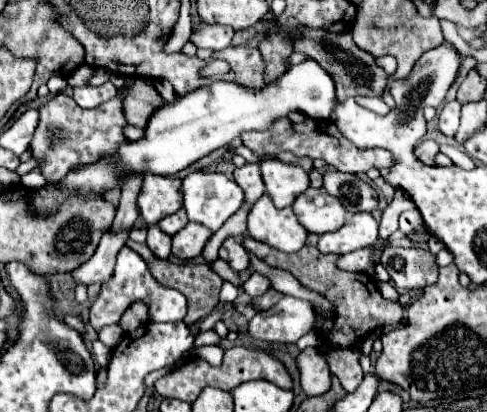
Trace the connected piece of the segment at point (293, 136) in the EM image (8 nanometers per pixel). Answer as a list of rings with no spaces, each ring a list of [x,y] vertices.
[[[279,118],[279,122],[275,122],[275,126],[271,126],[271,130],[243,132],[241,140],[243,140],[243,146],[247,146],[259,160],[263,160],[265,156],[277,156],[281,152],[291,152],[295,156],[305,156],[311,160],[321,158],[335,170],[351,172],[351,174],[363,174],[369,168],[381,170],[381,168],[389,168],[393,164],[391,154],[383,148],[361,150],[353,142],[347,142],[347,138],[343,138],[343,134],[339,134],[339,128],[331,120],[305,120],[303,124],[295,124],[287,118]]]

